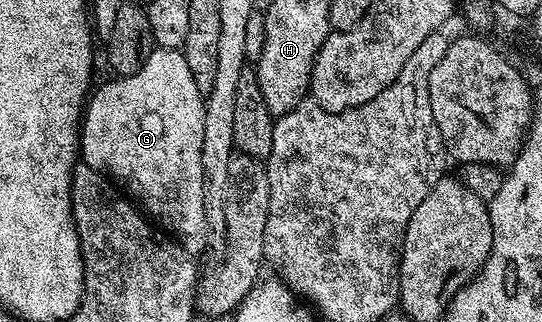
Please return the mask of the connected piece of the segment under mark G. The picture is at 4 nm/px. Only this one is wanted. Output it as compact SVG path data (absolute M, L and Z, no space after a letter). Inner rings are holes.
M156 47L149 59L145 59L145 67L141 67L141 71L128 77L116 76L111 80L115 81L105 82L100 89L98 86L90 94L85 106L79 135L82 164L118 183L132 198L139 197L138 204L183 246L186 253L199 255L203 241L205 245L209 237L205 223L201 167L201 135L205 135L205 95L197 87L197 83L193 83L185 55L178 49Z

